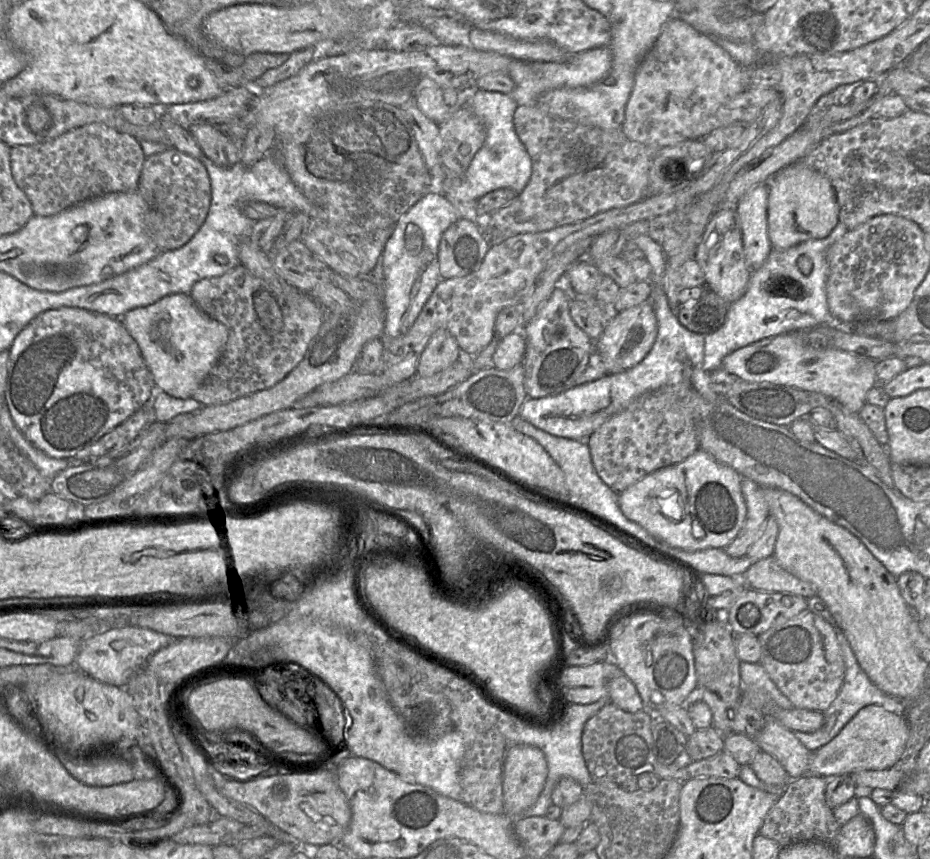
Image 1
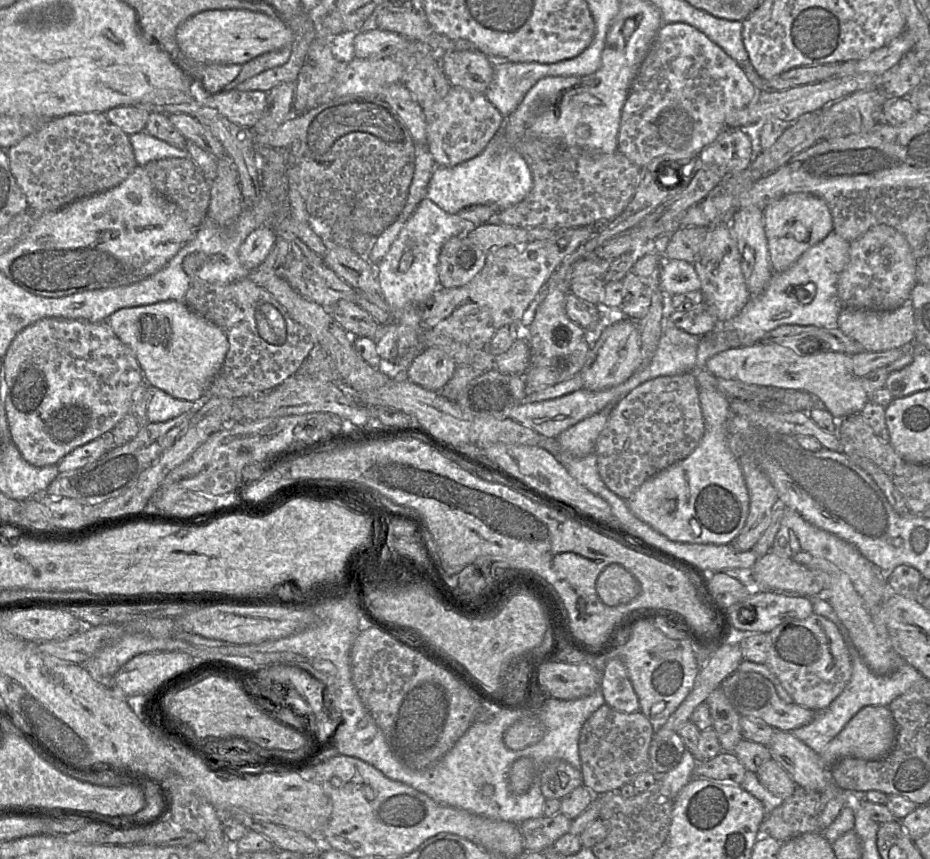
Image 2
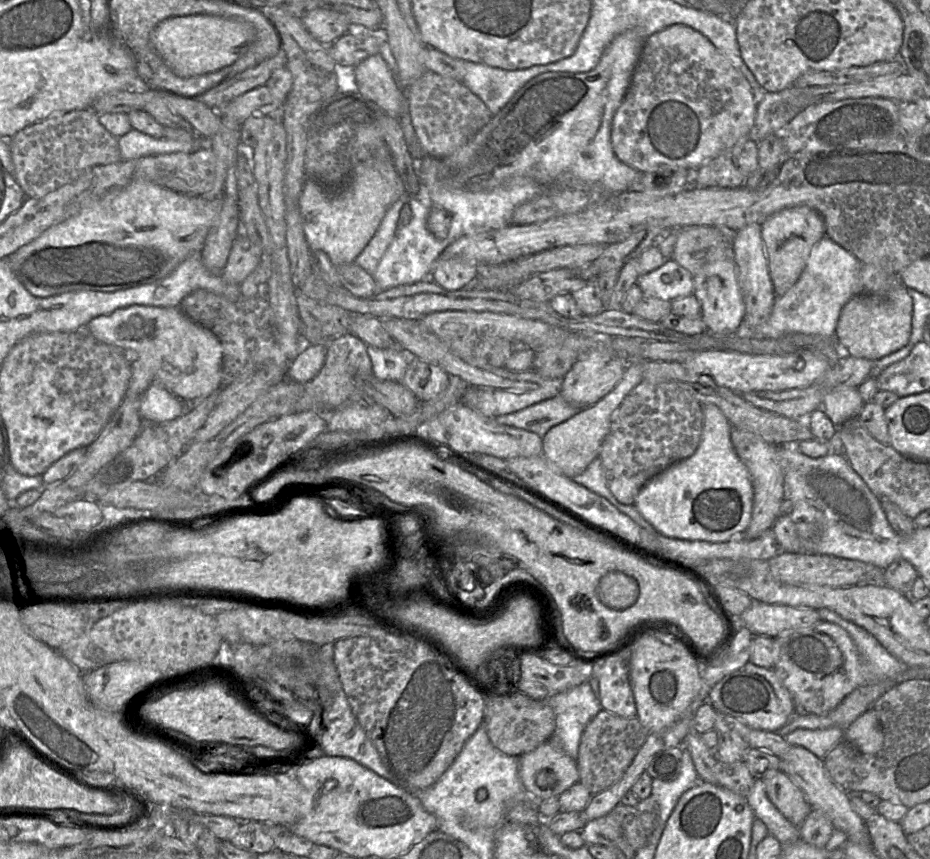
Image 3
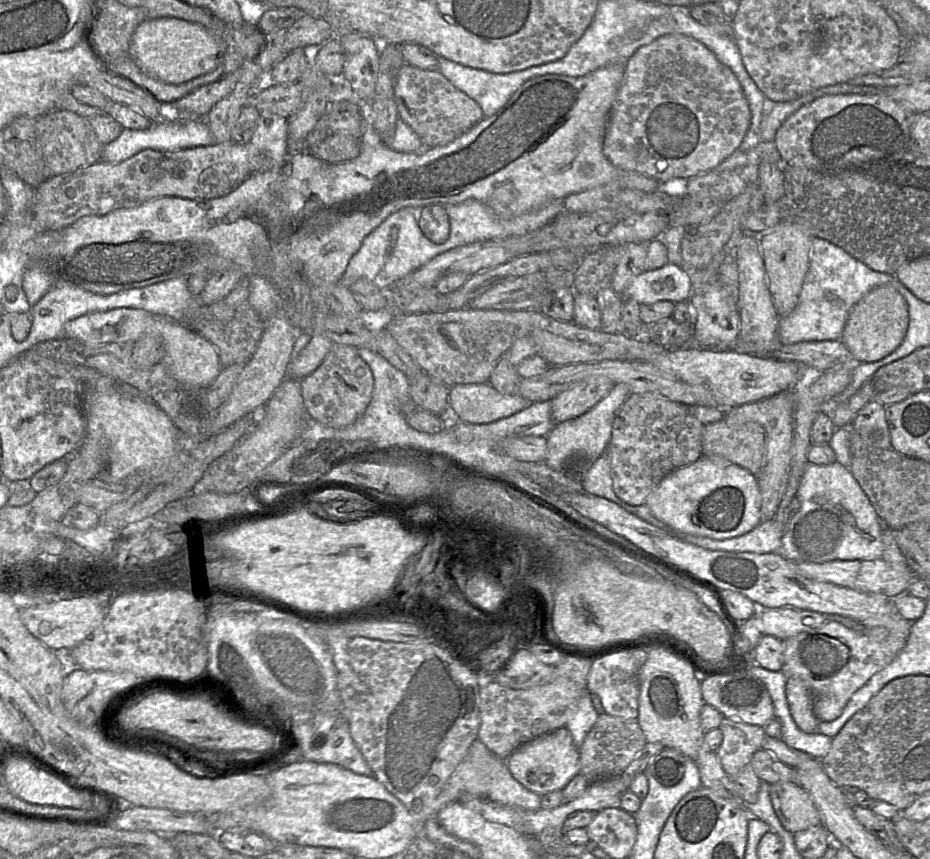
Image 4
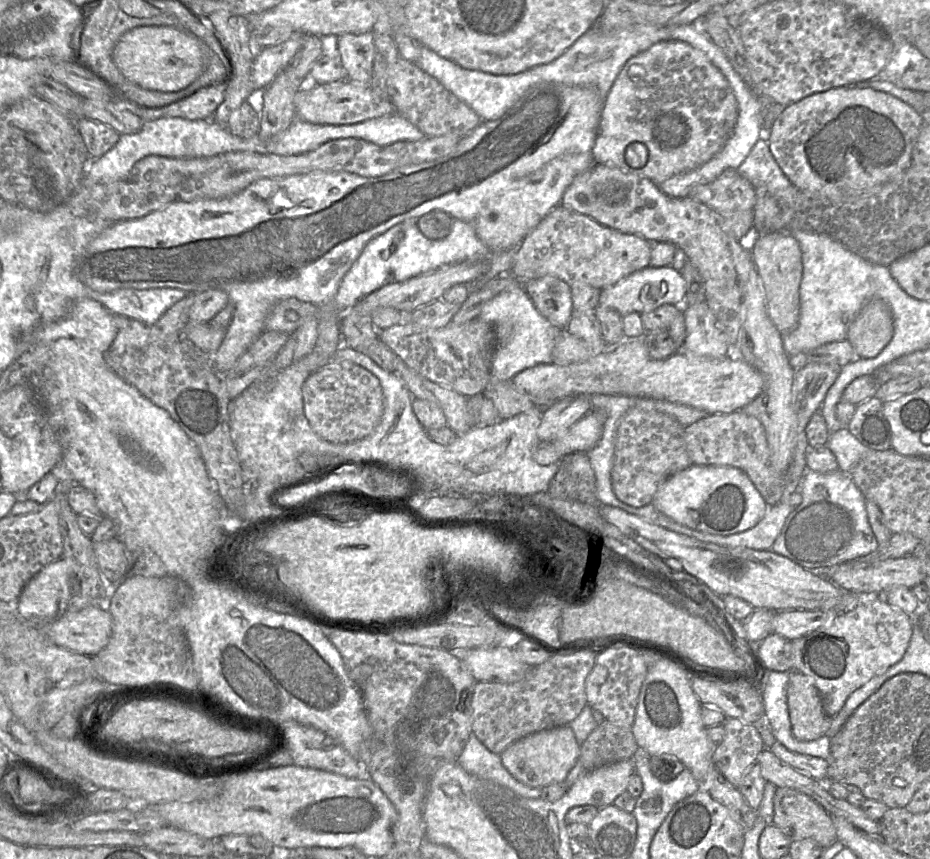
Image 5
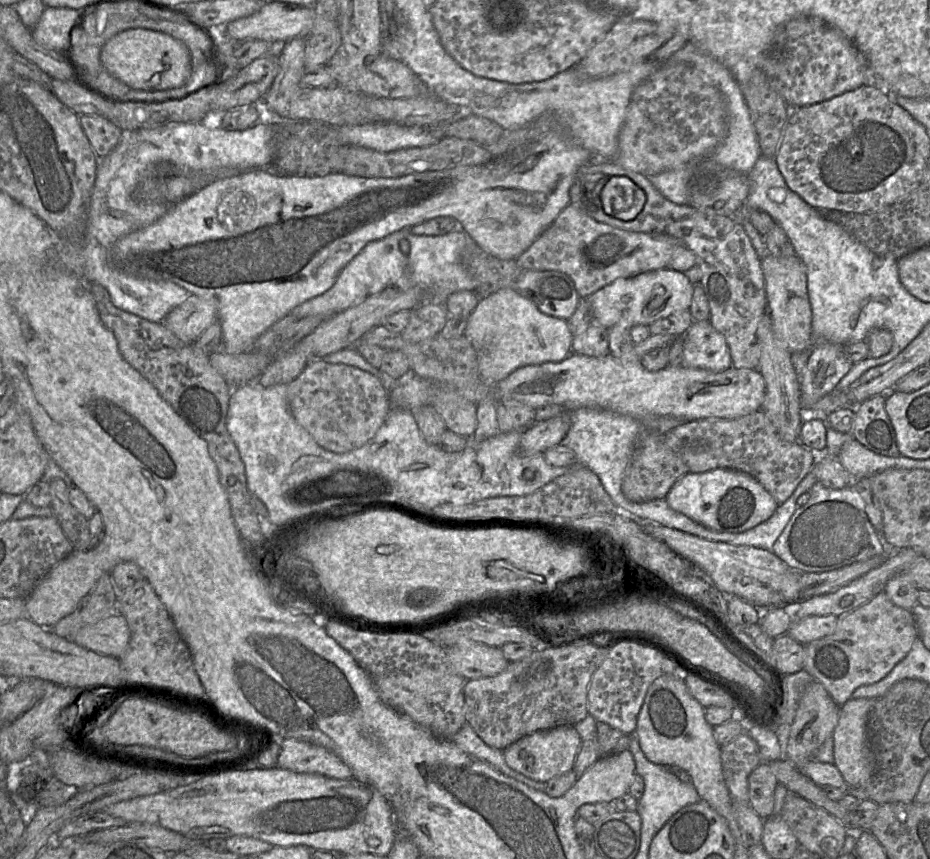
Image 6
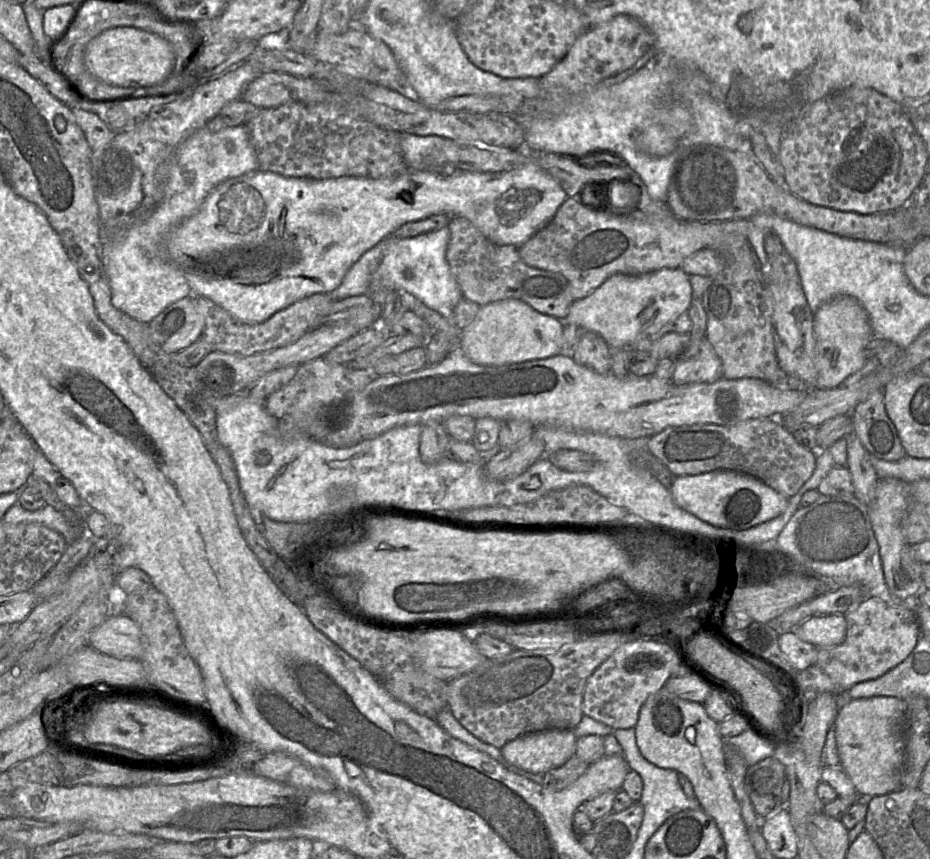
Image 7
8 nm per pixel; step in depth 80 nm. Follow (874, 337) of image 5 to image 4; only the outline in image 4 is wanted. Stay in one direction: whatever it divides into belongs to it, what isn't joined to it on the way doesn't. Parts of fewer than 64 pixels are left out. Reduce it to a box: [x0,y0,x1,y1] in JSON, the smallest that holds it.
[840,286,909,363]

